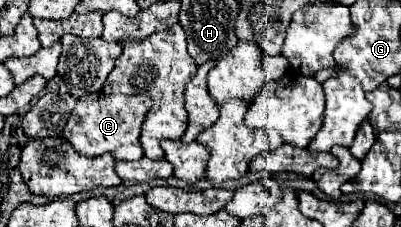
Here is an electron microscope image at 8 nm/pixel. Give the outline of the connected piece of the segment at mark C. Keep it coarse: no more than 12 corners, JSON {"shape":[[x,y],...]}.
{"shape":[[153,98],[77,100],[63,136],[79,154],[139,160]]}

